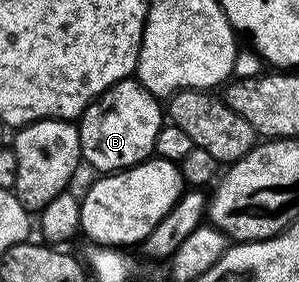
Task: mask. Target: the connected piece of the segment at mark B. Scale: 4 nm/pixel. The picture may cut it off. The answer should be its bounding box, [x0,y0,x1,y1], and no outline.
[77,79,163,174]

